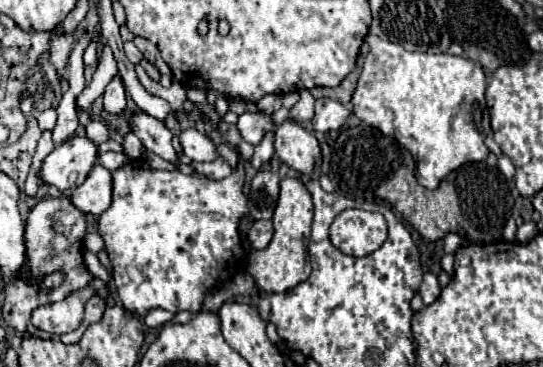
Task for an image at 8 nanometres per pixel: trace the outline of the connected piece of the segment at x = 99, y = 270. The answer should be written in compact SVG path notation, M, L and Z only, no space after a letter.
M85 251L83 257L88 271L95 277L98 277L102 281L104 281L107 287L109 288L111 278L106 268L100 263L97 255L89 251Z

